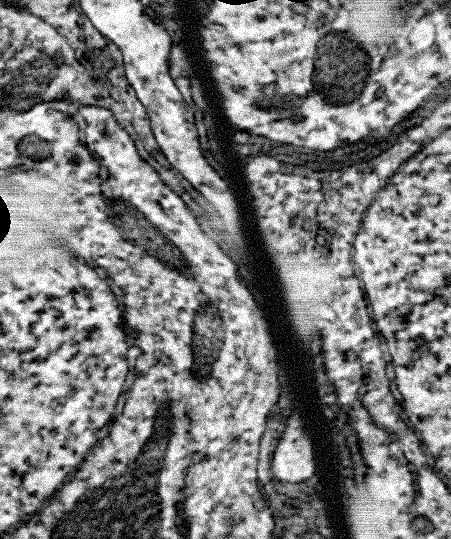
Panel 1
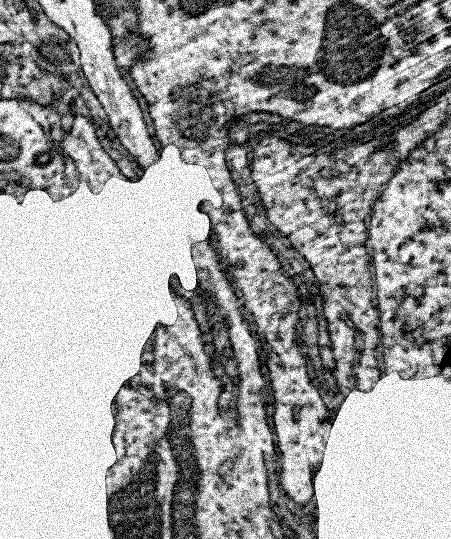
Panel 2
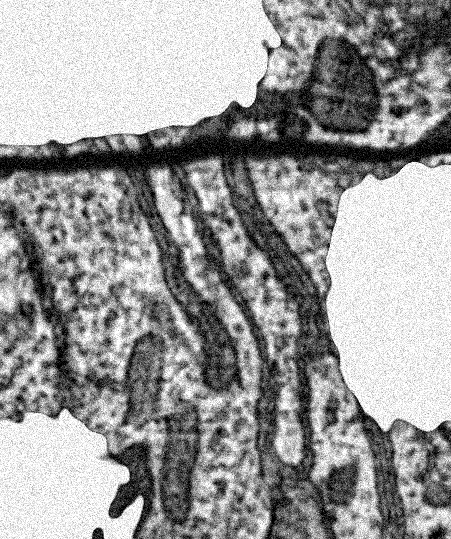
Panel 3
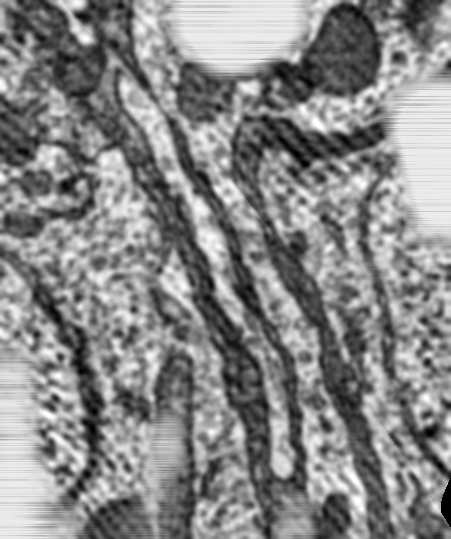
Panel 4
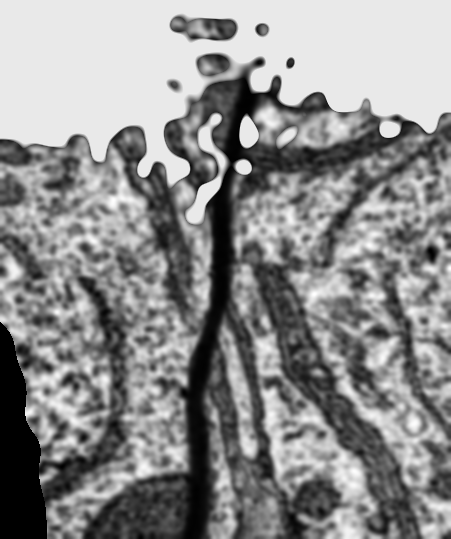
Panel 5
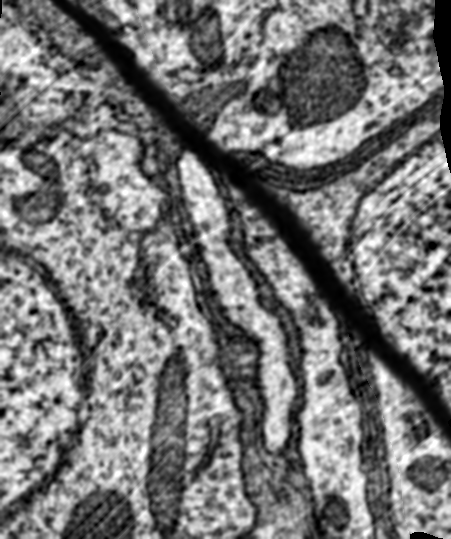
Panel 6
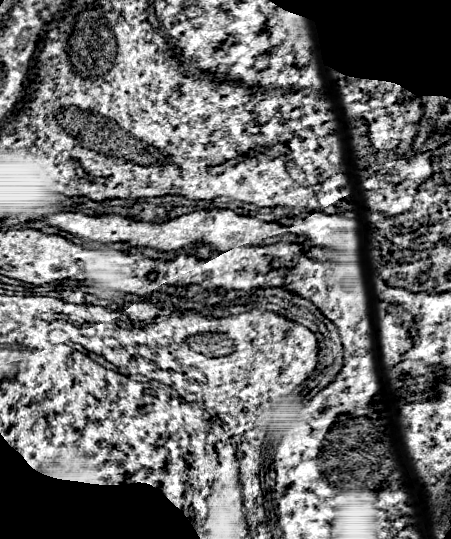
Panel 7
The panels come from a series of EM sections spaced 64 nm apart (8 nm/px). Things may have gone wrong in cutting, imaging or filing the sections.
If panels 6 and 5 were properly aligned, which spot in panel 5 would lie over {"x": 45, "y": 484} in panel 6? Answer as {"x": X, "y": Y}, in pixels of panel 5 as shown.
{"x": 60, "y": 480}

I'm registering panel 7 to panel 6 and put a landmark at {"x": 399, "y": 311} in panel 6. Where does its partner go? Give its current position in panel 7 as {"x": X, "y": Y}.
{"x": 120, "y": 405}

